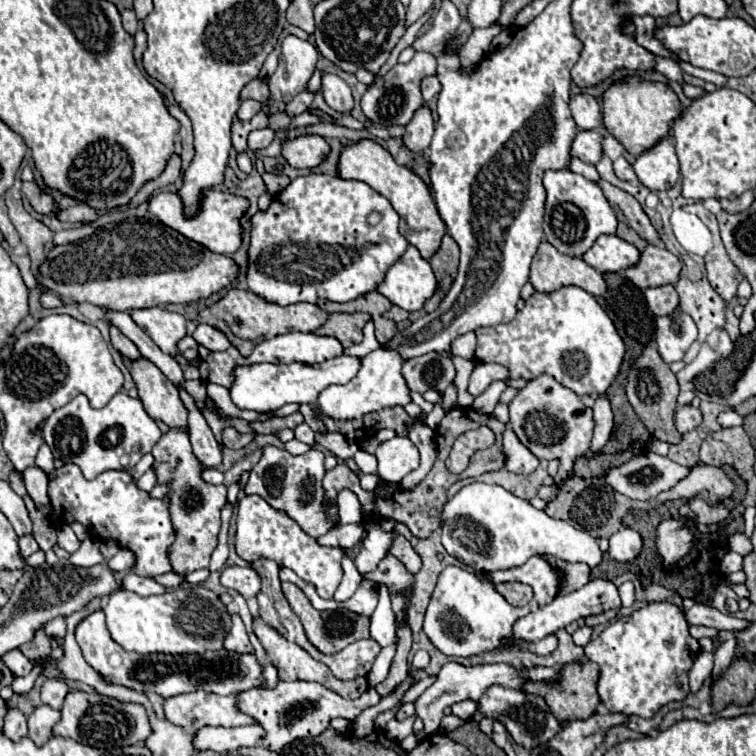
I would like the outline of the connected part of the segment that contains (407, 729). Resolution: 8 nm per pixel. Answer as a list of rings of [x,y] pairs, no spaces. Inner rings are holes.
[[[414,715],[412,718],[406,718],[403,721],[398,721],[396,718],[392,719],[384,728],[385,735],[392,741],[402,741],[408,735],[414,733],[413,724],[415,717],[417,715]]]

